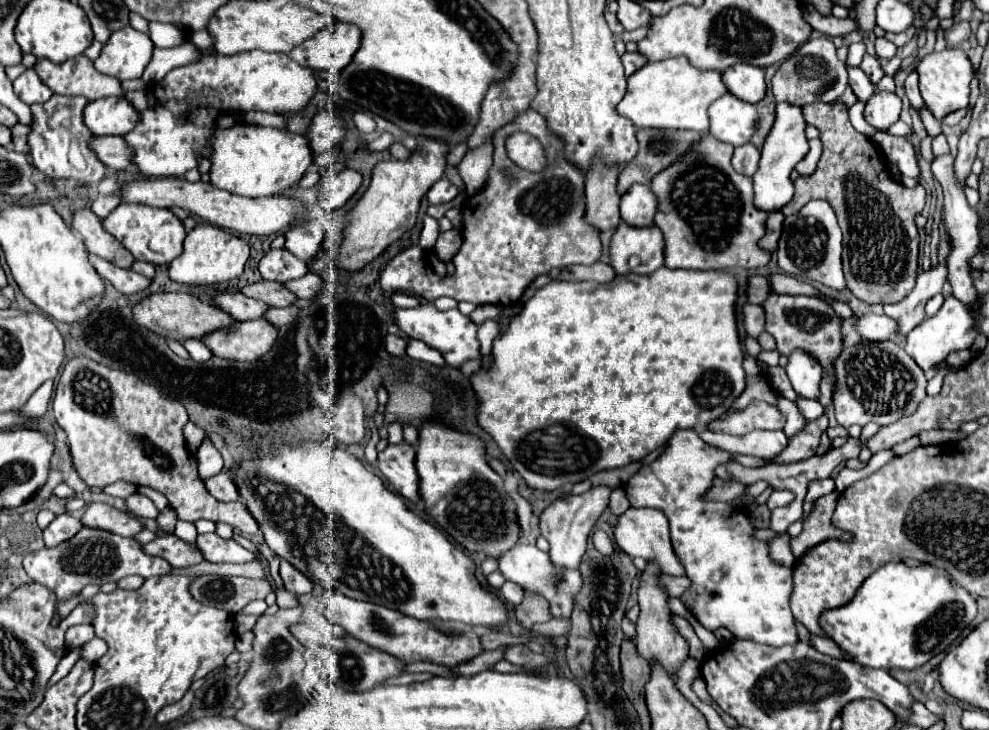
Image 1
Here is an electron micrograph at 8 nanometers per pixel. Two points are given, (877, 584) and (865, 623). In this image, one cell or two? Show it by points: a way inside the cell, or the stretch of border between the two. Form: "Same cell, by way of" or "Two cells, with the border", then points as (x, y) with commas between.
Same cell, by way of (877, 604)

